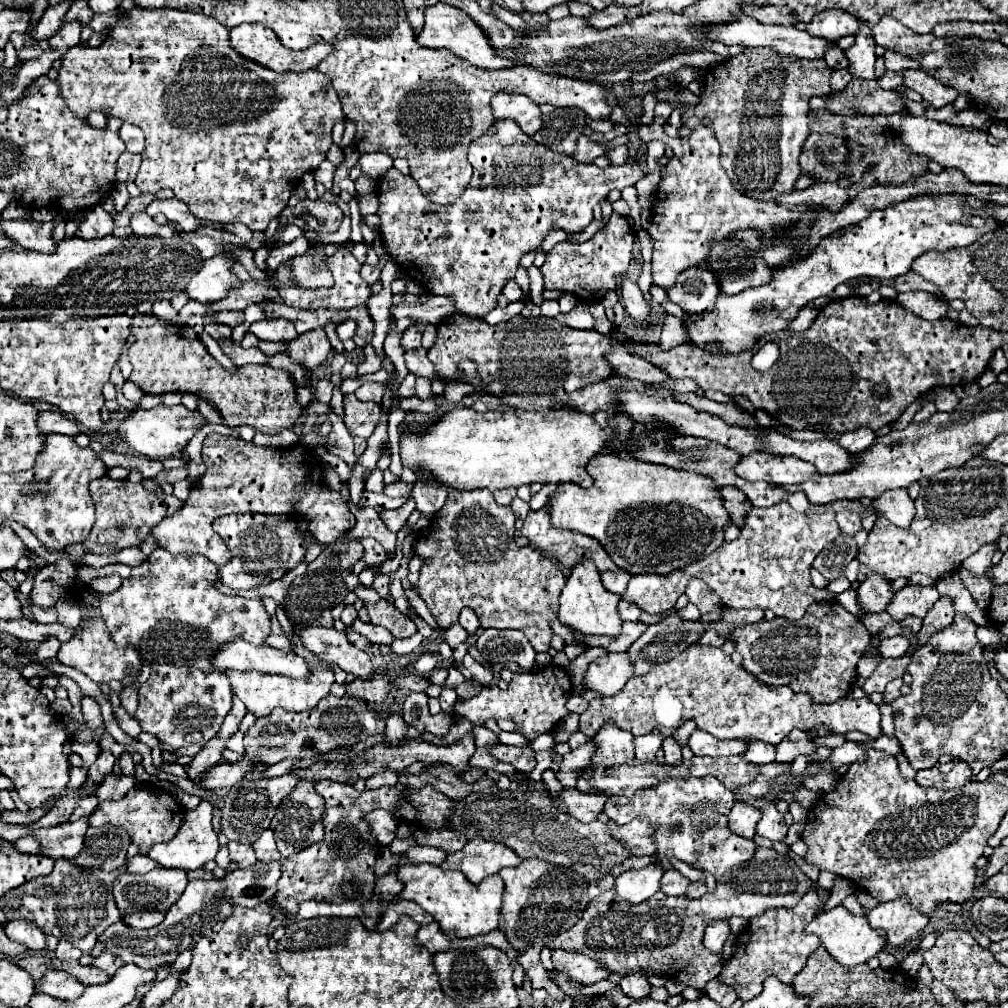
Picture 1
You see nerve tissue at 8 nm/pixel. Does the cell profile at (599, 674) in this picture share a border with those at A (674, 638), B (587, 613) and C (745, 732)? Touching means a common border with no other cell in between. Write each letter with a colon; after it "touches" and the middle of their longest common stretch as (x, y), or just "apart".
A: touches (631, 663)
B: apart
C: touches (619, 689)

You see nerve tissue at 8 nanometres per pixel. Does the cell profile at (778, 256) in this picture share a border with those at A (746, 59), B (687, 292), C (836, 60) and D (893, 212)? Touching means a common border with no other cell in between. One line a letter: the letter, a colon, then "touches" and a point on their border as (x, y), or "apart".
A: touches (727, 173)
B: touches (682, 272)
C: apart
D: touches (783, 265)

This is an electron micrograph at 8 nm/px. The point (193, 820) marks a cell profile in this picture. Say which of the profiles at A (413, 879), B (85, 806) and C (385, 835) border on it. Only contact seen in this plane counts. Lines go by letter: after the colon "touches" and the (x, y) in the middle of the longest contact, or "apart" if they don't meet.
A: apart
B: apart
C: apart

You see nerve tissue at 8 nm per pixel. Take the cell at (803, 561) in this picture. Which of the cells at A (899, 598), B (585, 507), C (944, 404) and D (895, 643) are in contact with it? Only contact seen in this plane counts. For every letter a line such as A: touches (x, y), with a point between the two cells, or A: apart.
A: apart
B: touches (680, 568)
C: apart
D: apart

